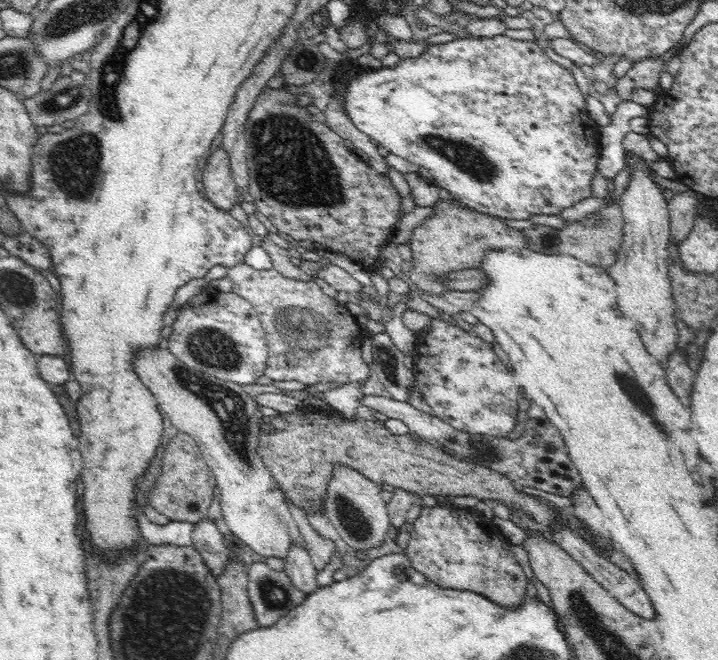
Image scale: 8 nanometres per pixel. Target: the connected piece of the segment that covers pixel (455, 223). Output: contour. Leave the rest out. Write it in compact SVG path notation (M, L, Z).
M440 200L436 204L438 214L422 222L410 238L410 246L414 252L416 270L408 272L410 280L420 288L420 292L442 295L448 290L446 280L448 274L454 274L462 269L479 267L490 253L502 249L522 249L527 247L526 235L520 229L512 228L490 215L478 212L472 208L462 210L454 208L450 200Z

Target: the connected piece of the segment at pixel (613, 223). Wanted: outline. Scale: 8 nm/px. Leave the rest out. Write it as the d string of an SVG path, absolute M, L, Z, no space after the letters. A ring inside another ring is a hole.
M613 202L604 208L598 208L596 212L592 212L590 216L578 222L570 222L570 224L566 222L563 228L558 229L560 248L563 253L577 256L586 263L607 268L614 262L615 254L620 249L622 224L624 224L624 217L618 209L618 204Z

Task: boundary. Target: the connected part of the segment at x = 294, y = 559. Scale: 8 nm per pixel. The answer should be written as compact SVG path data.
M300 546L292 547L284 556L285 568L282 570L288 574L296 589L309 593L316 587L318 569L312 566L312 559L308 549Z

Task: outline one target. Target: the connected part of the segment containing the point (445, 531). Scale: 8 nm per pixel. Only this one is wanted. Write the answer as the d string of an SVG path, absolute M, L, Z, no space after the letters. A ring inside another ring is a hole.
M452 504L423 507L413 527L414 531L410 533L411 539L404 554L418 572L426 575L428 580L435 582L438 586L471 590L504 608L518 608L524 602L524 596L533 591L533 586L520 562L510 551L511 542L500 532L496 524L491 522L491 519L486 519L478 510L459 508Z

